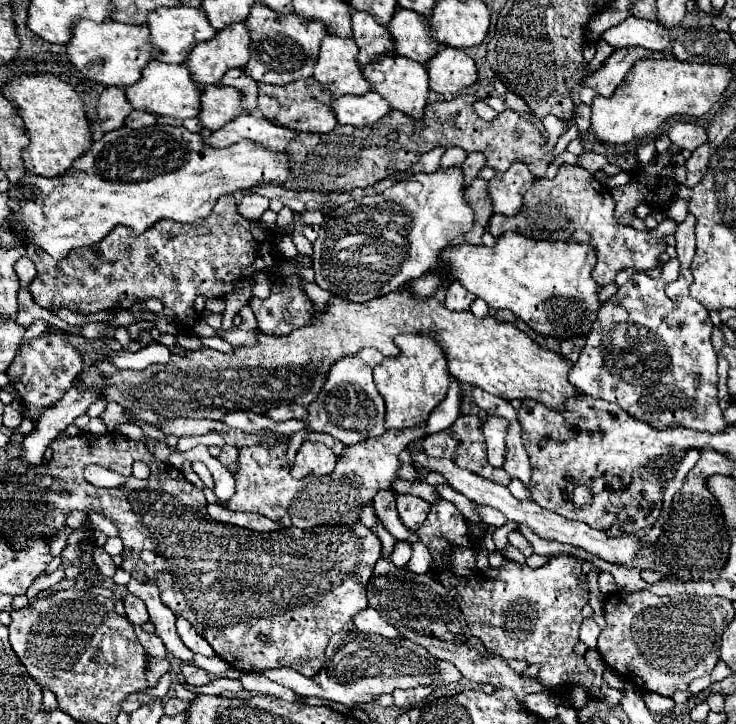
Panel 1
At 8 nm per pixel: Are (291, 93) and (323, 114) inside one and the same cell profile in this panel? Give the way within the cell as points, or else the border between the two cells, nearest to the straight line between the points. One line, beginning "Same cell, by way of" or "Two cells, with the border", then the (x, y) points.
Same cell, by way of (312, 112)

